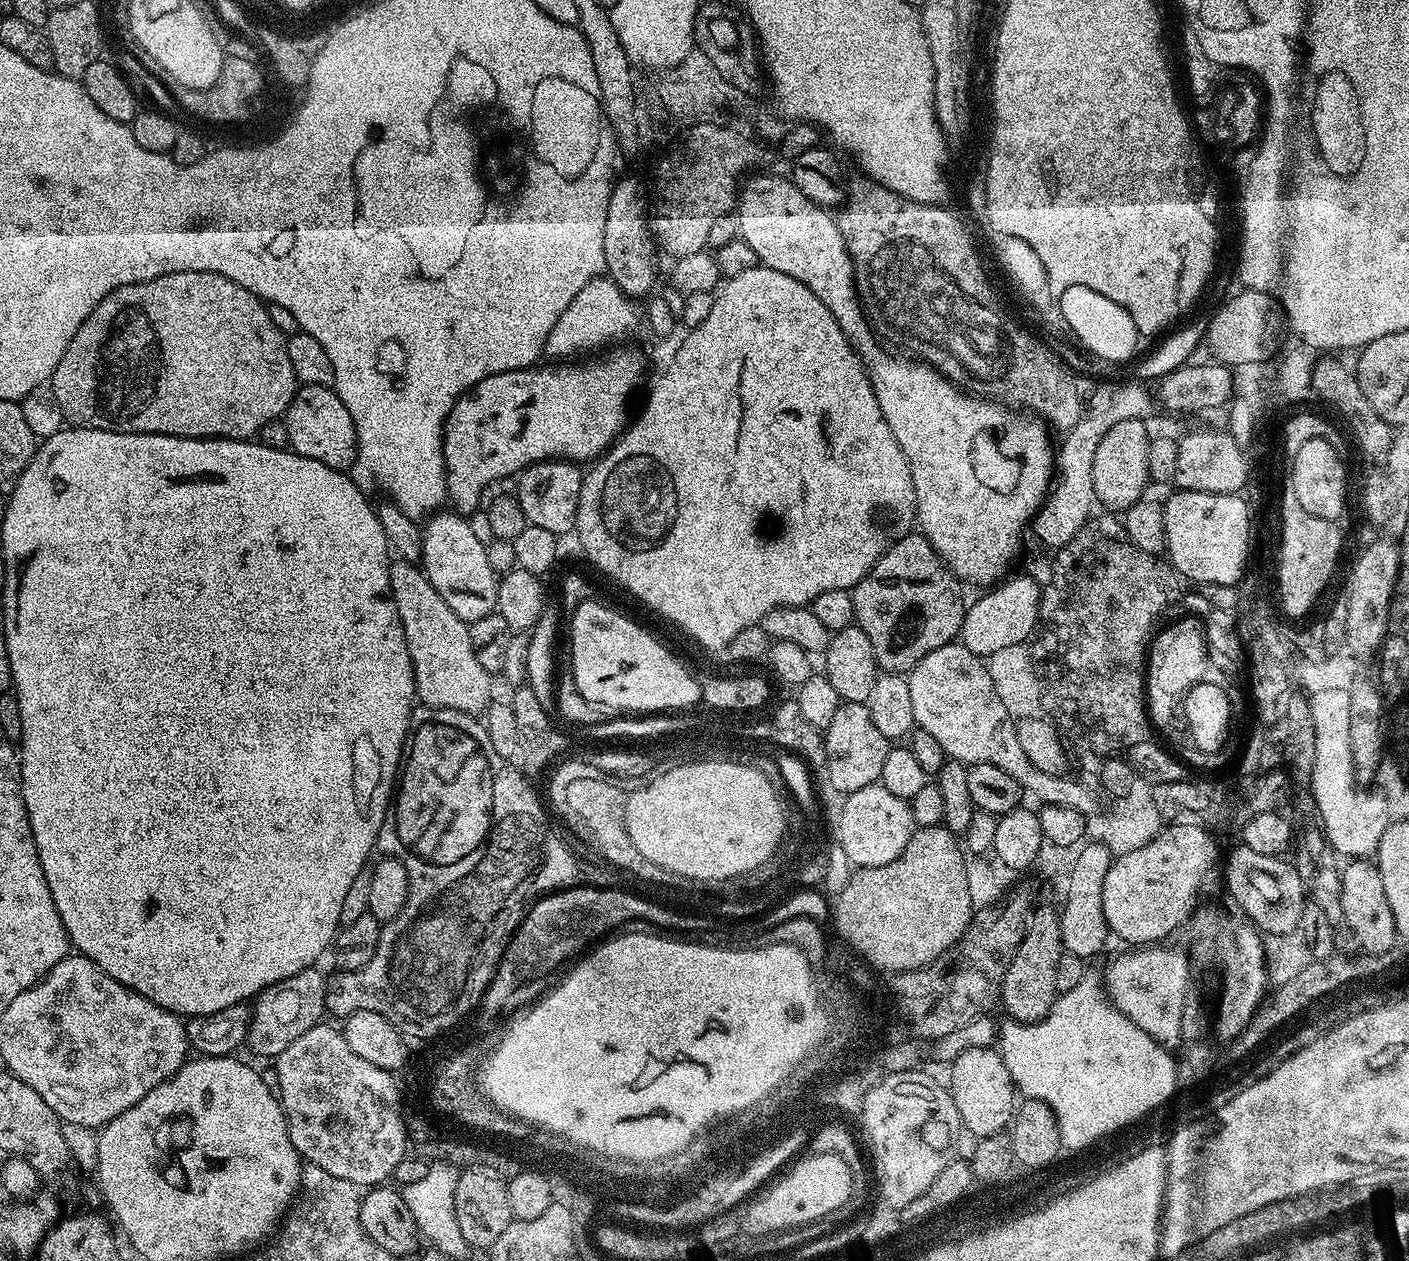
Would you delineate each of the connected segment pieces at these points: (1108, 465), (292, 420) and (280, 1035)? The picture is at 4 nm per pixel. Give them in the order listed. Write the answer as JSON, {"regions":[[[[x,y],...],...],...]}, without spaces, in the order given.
{"regions":[[[[1127,420],[1118,422],[1118,426],[1110,426],[1110,430],[1102,434],[1102,442],[1098,442],[1098,450],[1094,450],[1092,463],[1094,494],[1101,509],[1112,514],[1122,514],[1145,495],[1144,487],[1150,484],[1146,466],[1146,450],[1150,439],[1148,426],[1143,420]]],[[[309,384],[297,387],[282,419],[288,431],[291,451],[306,458],[314,458],[314,462],[322,462],[339,472],[348,472],[355,465],[358,453],[354,418],[350,418],[350,410],[342,406],[342,398],[338,398],[332,388]]],[[[313,966],[299,971],[298,974],[264,989],[255,997],[250,1010],[251,1022],[248,1024],[248,1050],[251,1049],[269,1060],[273,1059],[284,1052],[299,1036],[321,1023],[326,1014],[325,990],[328,980],[317,970],[318,968]]]]}

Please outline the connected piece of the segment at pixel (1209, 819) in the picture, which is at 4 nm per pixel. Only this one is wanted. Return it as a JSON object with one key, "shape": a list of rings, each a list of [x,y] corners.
{"shape":[[[1282,772],[1274,776],[1264,776],[1258,782],[1250,776],[1239,777],[1240,782],[1230,782],[1230,784],[1216,784],[1211,778],[1206,778],[1199,785],[1195,785],[1194,781],[1189,779],[1160,784],[1156,790],[1156,799],[1163,821],[1188,821],[1210,830],[1230,827],[1240,830],[1252,818],[1277,811],[1287,798],[1290,786],[1292,787],[1289,775]]]}

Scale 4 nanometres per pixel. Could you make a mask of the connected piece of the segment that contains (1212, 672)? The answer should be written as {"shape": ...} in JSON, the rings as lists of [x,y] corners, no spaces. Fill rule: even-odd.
{"shape":[[[1196,618],[1188,620],[1173,619],[1157,631],[1148,645],[1146,657],[1146,703],[1148,718],[1151,720],[1168,720],[1172,704],[1184,700],[1184,695],[1194,686],[1215,681],[1218,676],[1212,657],[1208,655],[1208,643],[1203,623]]]}

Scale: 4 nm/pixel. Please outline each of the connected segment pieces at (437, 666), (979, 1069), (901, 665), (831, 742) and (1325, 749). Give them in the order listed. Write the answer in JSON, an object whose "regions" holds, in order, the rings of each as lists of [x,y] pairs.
{"regions":[[[[396,558],[389,563],[388,569],[392,601],[406,634],[419,703],[430,708],[483,713],[493,699],[493,677],[484,669],[482,662],[478,662],[468,625],[454,614],[454,610],[450,610],[450,606],[446,606],[446,602],[442,602],[442,594],[430,586],[423,568]]],[[[995,1047],[971,1048],[962,1053],[957,1060],[951,1061],[950,1068],[950,1091],[954,1106],[960,1115],[961,1125],[965,1129],[968,1127],[976,1138],[999,1133],[1005,1127],[1006,1117],[1013,1103],[1012,1096],[1014,1097],[1014,1085],[999,1051]]],[[[909,531],[889,543],[876,565],[851,589],[856,615],[854,623],[864,631],[866,638],[870,638],[876,667],[881,673],[907,674],[913,666],[922,662],[922,658],[926,658],[926,654],[930,654],[930,650],[938,650],[959,637],[966,609],[960,588],[961,581],[956,579],[956,575],[944,564],[943,558],[919,531]]],[[[840,703],[830,726],[823,729],[822,733],[828,763],[826,777],[828,776],[828,784],[834,791],[849,794],[879,781],[890,740],[874,726],[867,703]]],[[[1319,691],[1310,700],[1313,726],[1310,734],[1314,738],[1314,764],[1312,766],[1312,800],[1316,803],[1319,823],[1332,849],[1344,858],[1368,858],[1380,845],[1385,825],[1356,824],[1352,811],[1360,812],[1364,800],[1352,789],[1352,778],[1357,775],[1354,764],[1348,761],[1348,697],[1343,692]]]]}

